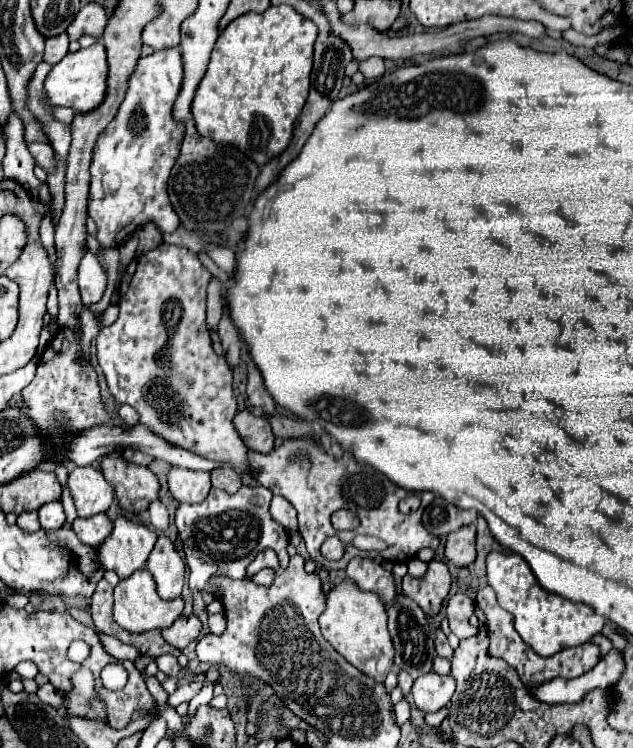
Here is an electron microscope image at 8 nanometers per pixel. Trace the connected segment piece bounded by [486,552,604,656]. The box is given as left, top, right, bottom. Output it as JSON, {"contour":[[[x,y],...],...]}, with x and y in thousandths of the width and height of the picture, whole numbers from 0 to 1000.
{"contour":[[[774,738],[768,746],[771,754],[771,781],[787,797],[787,807],[812,824],[812,840],[825,856],[844,866],[853,877],[872,877],[891,866],[916,864],[929,858],[938,848],[951,845],[954,826],[938,821],[935,813],[910,805],[888,802],[882,794],[863,791],[844,773],[837,757],[818,741]]]}

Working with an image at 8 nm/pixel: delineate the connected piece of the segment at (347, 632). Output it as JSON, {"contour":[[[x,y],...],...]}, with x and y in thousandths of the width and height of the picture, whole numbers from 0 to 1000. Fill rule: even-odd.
{"contour":[[[547,775],[528,783],[515,797],[515,816],[506,824],[506,842],[512,853],[566,896],[607,912],[610,898],[622,885],[622,864],[610,842],[610,813],[597,794],[569,789],[559,778]]]}

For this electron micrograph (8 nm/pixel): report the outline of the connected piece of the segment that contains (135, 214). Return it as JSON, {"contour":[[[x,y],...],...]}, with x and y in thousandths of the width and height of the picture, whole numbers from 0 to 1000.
{"contour":[[[246,67],[221,78],[183,158],[148,195],[139,289],[155,302],[155,324],[161,332],[188,330],[205,310],[234,294],[246,297],[253,310],[272,310],[284,297],[269,275],[262,246],[294,176],[291,163],[278,163],[272,155],[288,104],[291,86],[284,70]]]}

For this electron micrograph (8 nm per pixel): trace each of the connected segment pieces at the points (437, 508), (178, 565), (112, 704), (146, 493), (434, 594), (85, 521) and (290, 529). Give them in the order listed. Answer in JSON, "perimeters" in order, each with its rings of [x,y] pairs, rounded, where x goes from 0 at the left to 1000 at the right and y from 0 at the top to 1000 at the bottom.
{"perimeters":[[[[689,663],[679,676],[673,676],[667,701],[686,717],[705,717],[730,703],[739,703],[752,695],[752,682],[727,682],[698,663]]],[[[265,717],[250,719],[240,741],[234,743],[231,759],[243,770],[243,778],[250,783],[250,794],[256,799],[269,802],[269,799],[284,797],[288,783],[291,783],[294,757]]],[[[196,882],[190,885],[199,898],[202,898],[202,912],[193,922],[167,922],[161,914],[155,917],[155,928],[158,933],[167,939],[167,947],[171,947],[171,960],[174,960],[174,971],[177,973],[196,973],[212,949],[227,949],[227,952],[243,952],[246,944],[243,944],[243,936],[224,909],[224,901],[215,896],[212,885],[205,882]]],[[[190,602],[164,610],[158,615],[161,634],[183,652],[183,666],[190,676],[202,684],[231,682],[231,676],[250,666],[250,639],[237,626],[224,626],[193,612]]],[[[682,749],[676,754],[676,762],[667,773],[638,770],[635,773],[635,791],[648,799],[654,799],[673,824],[689,824],[698,813],[701,799],[711,789],[711,765],[708,757],[695,749]]],[[[155,687],[155,690],[139,690],[139,693],[120,693],[114,706],[136,730],[155,733],[174,717],[177,698],[167,687]]],[[[436,663],[436,666],[430,668],[430,674],[427,674],[427,687],[430,687],[430,693],[433,693],[436,698],[442,698],[442,701],[452,706],[455,714],[471,711],[468,682],[464,682],[464,676],[461,676],[452,666]]]]}

